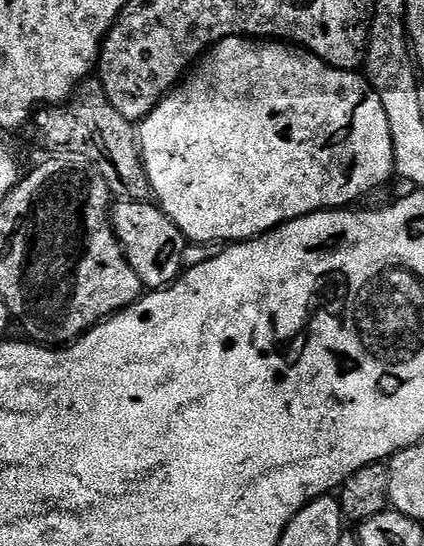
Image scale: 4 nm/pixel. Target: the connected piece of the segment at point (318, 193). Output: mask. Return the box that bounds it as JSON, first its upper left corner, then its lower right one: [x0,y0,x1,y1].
[137,35,395,245]

